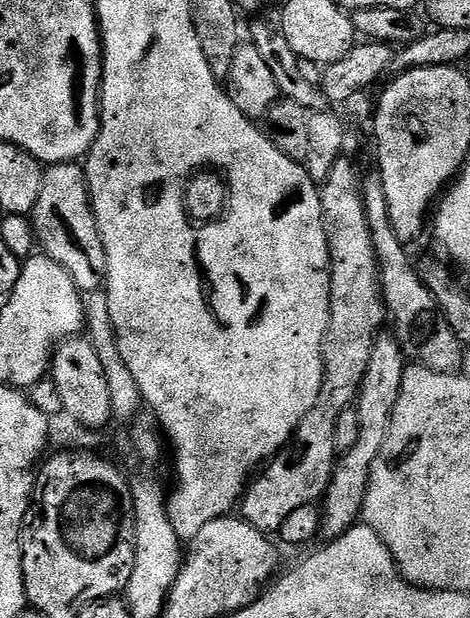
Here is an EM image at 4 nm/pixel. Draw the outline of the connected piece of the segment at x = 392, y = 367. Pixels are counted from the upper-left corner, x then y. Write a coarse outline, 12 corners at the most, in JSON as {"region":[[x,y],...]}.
{"region":[[375,340],[353,404],[361,433],[338,456],[321,500],[321,535],[360,522],[385,445],[405,356]]}

